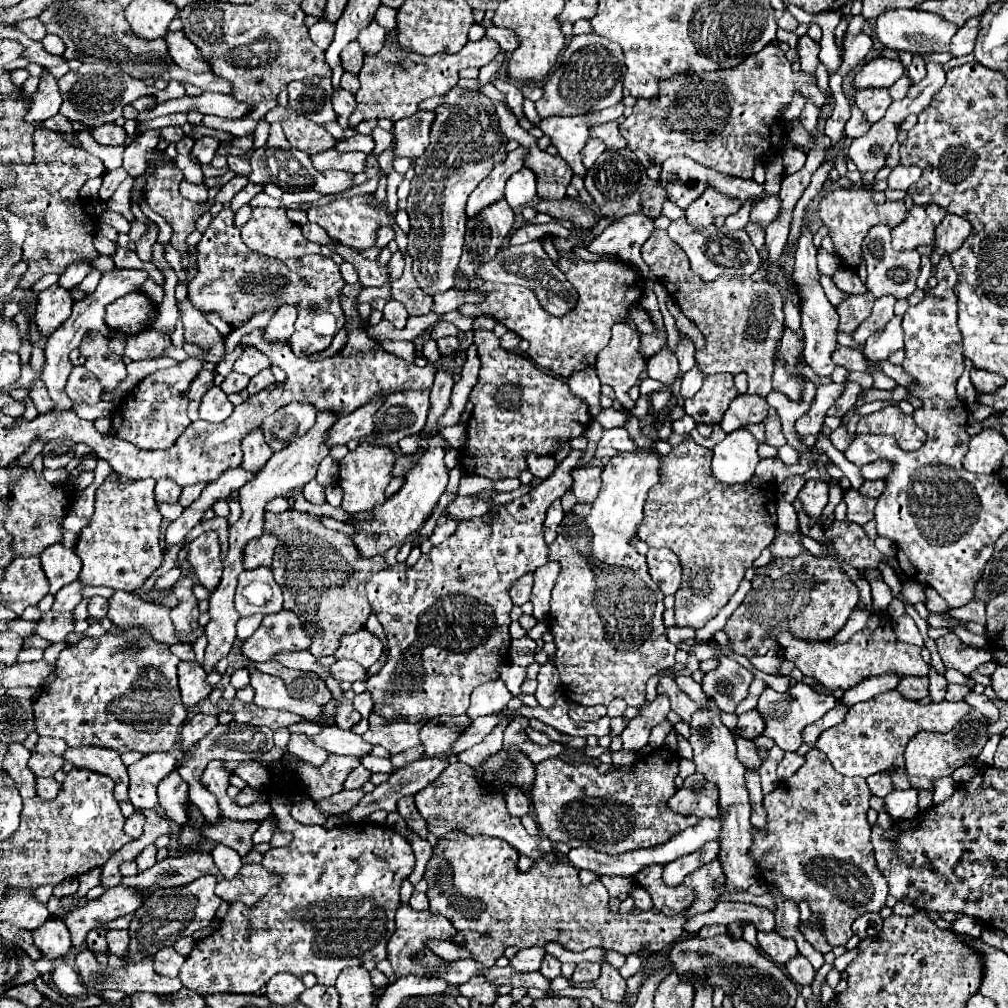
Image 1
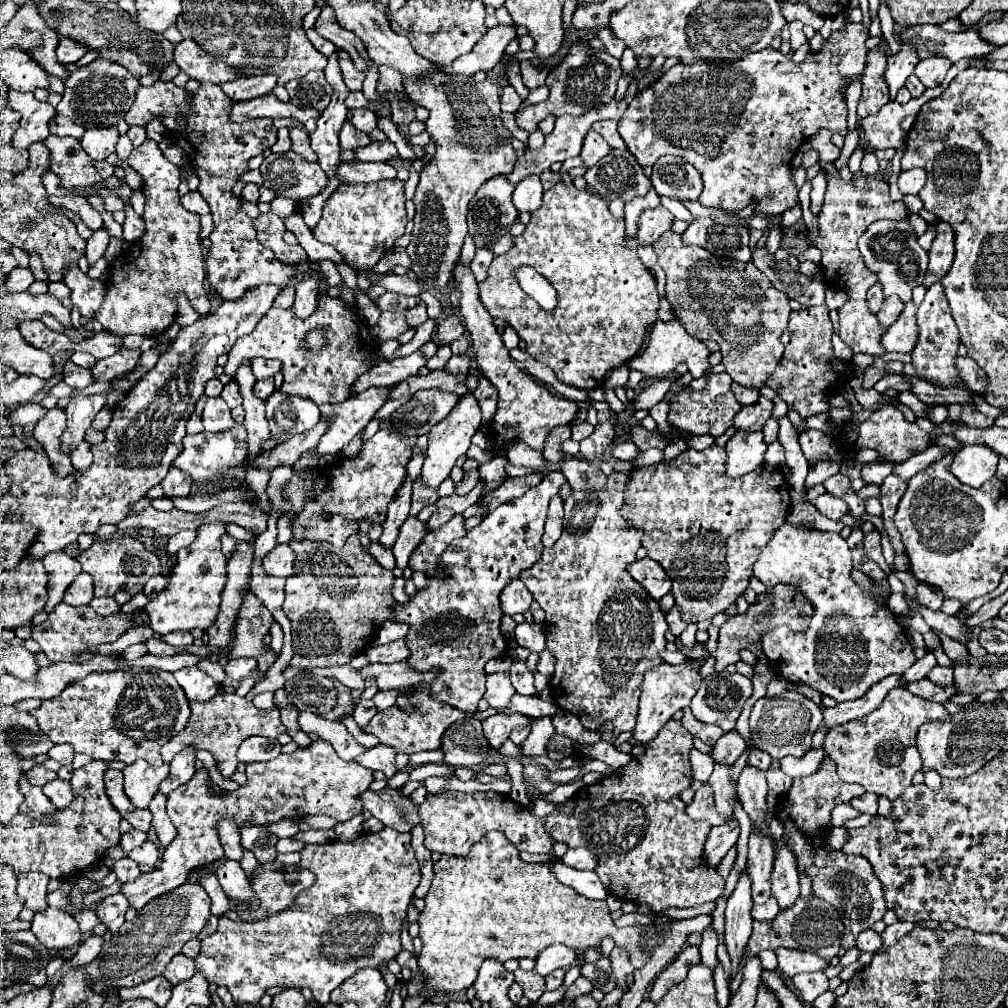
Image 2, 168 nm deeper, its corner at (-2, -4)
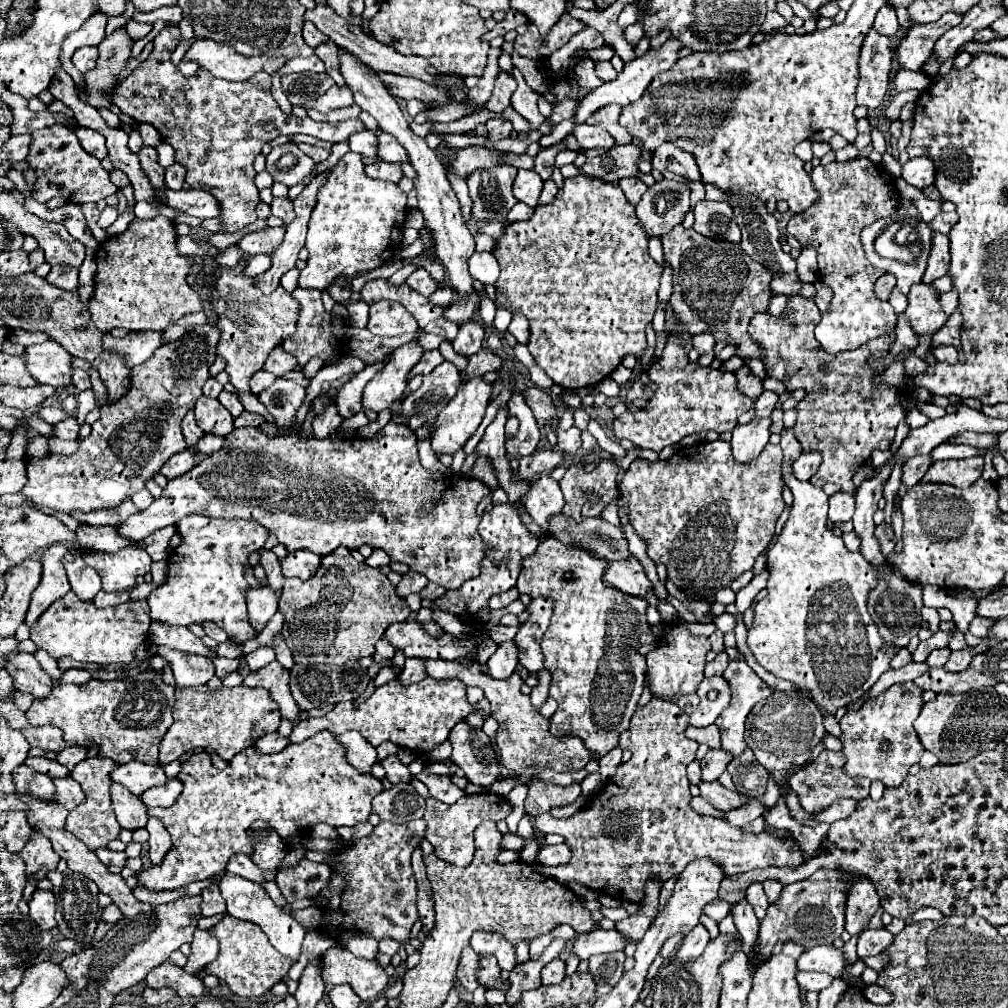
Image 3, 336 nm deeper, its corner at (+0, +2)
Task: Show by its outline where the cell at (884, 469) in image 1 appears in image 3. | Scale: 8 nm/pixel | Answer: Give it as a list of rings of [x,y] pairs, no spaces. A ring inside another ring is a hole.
[[[942,443],[940,447],[934,447],[930,457],[932,461],[942,459],[966,459],[970,455],[984,455],[984,449],[974,449],[970,445],[954,445],[954,443]]]

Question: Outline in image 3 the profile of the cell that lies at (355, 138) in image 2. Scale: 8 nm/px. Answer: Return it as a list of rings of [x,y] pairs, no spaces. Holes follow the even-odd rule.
[[[358,131],[348,137],[348,145],[350,145],[350,151],[356,151],[364,157],[374,157],[378,141],[372,131]]]

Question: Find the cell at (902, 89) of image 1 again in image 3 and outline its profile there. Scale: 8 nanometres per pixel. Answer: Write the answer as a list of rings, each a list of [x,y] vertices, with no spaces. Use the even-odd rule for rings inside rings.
[[[898,71],[894,77],[894,89],[896,91],[906,91],[906,89],[918,89],[924,91],[930,85],[930,79],[922,71]]]

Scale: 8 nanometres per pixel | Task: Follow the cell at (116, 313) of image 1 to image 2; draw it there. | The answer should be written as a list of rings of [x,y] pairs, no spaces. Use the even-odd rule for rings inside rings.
[[[156,141],[142,143],[136,147],[130,157],[128,165],[142,177],[142,191],[146,195],[146,233],[128,249],[124,249],[108,269],[108,285],[106,285],[106,295],[102,307],[96,311],[96,319],[100,325],[114,335],[142,335],[142,337],[154,337],[164,333],[168,325],[174,323],[176,313],[178,313],[178,303],[176,295],[184,293],[194,307],[196,313],[208,315],[212,311],[212,301],[208,299],[204,291],[205,262],[202,246],[198,243],[200,237],[200,215],[184,211],[180,205],[180,195],[178,195],[178,185],[180,185],[180,169],[172,165],[160,151]]]

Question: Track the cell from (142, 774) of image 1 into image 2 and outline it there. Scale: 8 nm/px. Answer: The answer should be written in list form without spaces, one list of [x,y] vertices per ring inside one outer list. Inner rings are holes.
[[[144,759],[134,761],[132,765],[126,765],[122,769],[122,775],[124,775],[124,793],[128,795],[128,799],[136,807],[148,809],[152,797],[158,791],[160,781],[164,781],[168,777],[168,769],[170,769],[170,765],[154,767],[150,763],[146,763]]]

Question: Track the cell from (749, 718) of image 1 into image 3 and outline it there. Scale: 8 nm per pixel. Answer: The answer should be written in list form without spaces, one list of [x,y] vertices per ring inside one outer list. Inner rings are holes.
[[[710,749],[706,753],[706,757],[700,761],[702,763],[702,781],[714,781],[718,779],[728,763],[732,761],[732,755],[728,751],[722,751],[722,749]]]

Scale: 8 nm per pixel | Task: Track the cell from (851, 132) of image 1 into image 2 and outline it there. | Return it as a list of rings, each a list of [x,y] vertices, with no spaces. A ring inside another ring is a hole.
[[[960,59],[960,61],[954,63],[946,74],[946,79],[940,87],[934,87],[934,89],[926,89],[922,97],[918,99],[910,99],[906,105],[898,103],[898,101],[890,101],[886,105],[886,109],[880,109],[874,117],[870,119],[864,119],[862,121],[862,133],[864,133],[864,141],[872,147],[872,149],[898,149],[904,145],[906,141],[906,133],[900,129],[900,123],[904,117],[912,115],[916,117],[916,113],[920,111],[920,107],[938,97],[946,87],[948,83],[954,79],[960,71],[964,71],[966,67],[970,67],[970,63],[974,63],[974,59]]]

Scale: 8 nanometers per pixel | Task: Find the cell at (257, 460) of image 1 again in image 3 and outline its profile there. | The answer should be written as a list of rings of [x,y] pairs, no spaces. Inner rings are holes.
[[[242,261],[238,267],[234,269],[224,269],[220,267],[216,271],[216,285],[212,291],[212,309],[218,315],[218,329],[222,331],[222,337],[218,341],[218,349],[216,353],[220,357],[224,357],[226,361],[226,373],[230,375],[230,383],[240,391],[240,393],[250,393],[250,377],[262,369],[268,353],[282,343],[282,339],[286,339],[286,335],[294,335],[294,323],[298,319],[298,303],[294,303],[294,297],[290,293],[286,293],[282,287],[278,287],[272,295],[264,295],[262,291],[258,291],[256,287],[252,287],[252,277],[242,275],[242,267],[246,265],[246,261]]]

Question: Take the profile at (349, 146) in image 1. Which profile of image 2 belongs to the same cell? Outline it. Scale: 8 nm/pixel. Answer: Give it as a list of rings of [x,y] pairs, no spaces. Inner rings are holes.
[[[372,141],[368,147],[356,149],[356,157],[360,161],[388,161],[396,157],[398,151],[390,141]]]

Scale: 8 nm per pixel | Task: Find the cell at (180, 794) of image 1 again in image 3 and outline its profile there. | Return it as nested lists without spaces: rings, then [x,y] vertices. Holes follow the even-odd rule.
[[[150,817],[148,819],[146,831],[150,833],[150,839],[148,839],[148,843],[150,843],[150,861],[154,865],[158,865],[158,861],[162,861],[166,851],[172,847],[170,835],[168,835],[166,827],[162,825],[162,821],[158,817]]]

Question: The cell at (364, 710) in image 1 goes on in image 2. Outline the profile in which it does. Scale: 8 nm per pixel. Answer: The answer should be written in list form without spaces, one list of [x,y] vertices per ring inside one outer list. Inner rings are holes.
[[[394,689],[394,691],[378,691],[374,695],[374,703],[378,709],[386,709],[392,707],[396,703],[396,697],[402,693],[402,689]]]

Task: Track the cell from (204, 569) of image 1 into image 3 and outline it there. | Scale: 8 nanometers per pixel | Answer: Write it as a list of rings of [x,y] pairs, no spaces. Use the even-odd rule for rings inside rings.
[[[188,515],[176,523],[178,533],[182,537],[182,543],[170,553],[168,559],[168,579],[164,585],[156,587],[148,595],[148,605],[150,605],[150,615],[152,621],[166,623],[166,625],[192,625],[192,623],[204,623],[212,621],[220,629],[224,629],[228,635],[234,635],[238,643],[248,641],[254,637],[254,631],[248,623],[248,613],[246,613],[246,599],[244,593],[248,589],[248,583],[244,579],[244,565],[248,563],[250,553],[258,551],[264,547],[264,541],[268,537],[268,531],[264,531],[262,525],[254,521],[244,521],[244,519],[212,519],[206,515]]]

